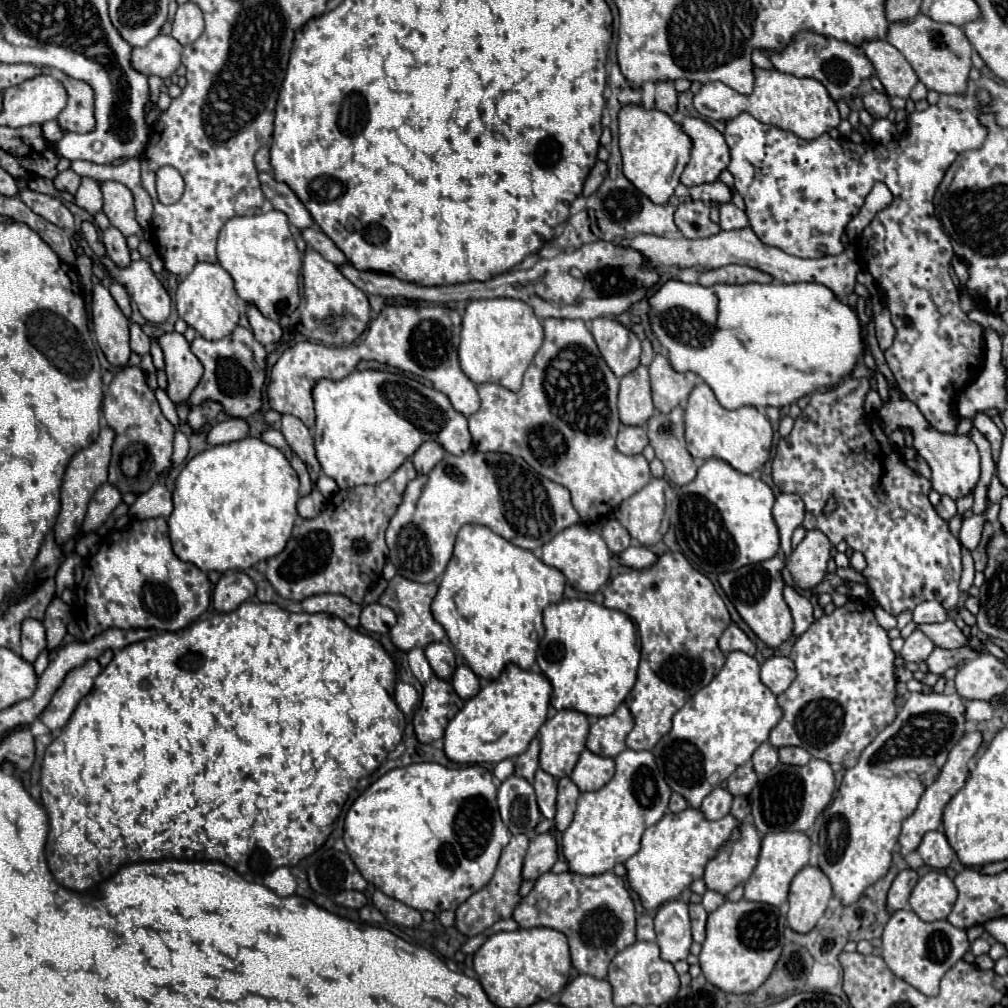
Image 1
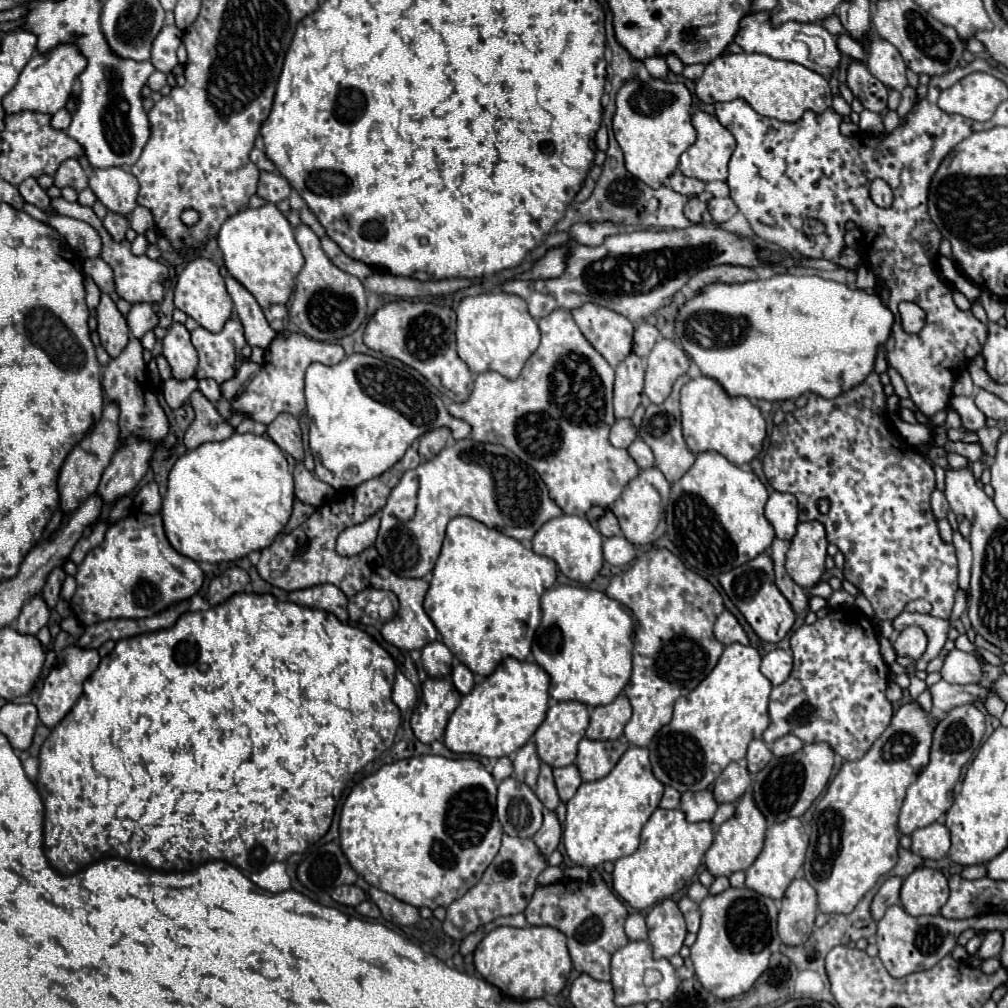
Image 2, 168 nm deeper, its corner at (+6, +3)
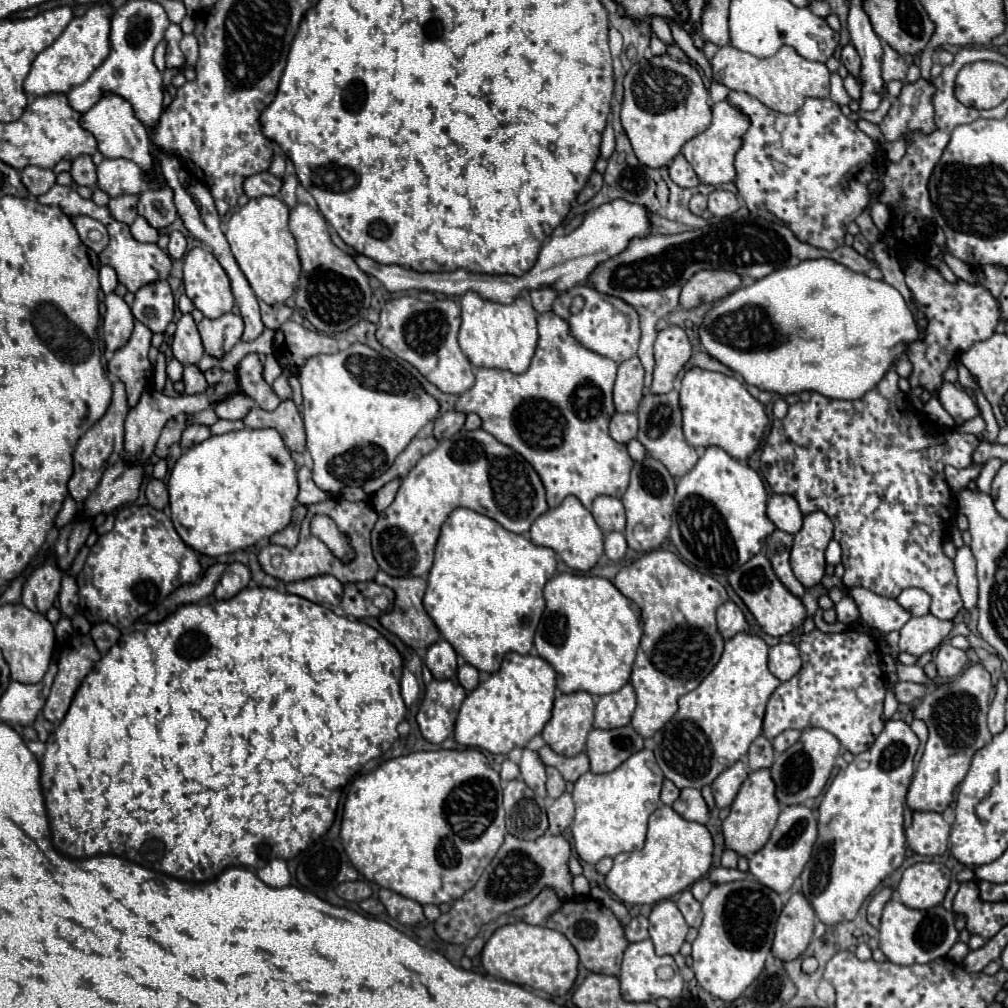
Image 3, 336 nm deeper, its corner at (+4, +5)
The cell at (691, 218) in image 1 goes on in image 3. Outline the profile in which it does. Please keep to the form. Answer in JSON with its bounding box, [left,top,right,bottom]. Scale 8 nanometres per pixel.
[689,193,707,215]

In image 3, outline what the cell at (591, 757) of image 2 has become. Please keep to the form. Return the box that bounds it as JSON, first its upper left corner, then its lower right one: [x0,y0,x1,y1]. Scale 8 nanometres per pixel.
[585,725,643,773]

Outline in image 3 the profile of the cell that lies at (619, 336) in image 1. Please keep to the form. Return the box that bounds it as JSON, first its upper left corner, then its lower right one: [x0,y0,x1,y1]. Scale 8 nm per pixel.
[553,285,641,363]

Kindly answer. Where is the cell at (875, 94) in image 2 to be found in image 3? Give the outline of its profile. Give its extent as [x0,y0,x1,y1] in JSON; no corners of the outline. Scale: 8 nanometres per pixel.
[841,45,861,77]

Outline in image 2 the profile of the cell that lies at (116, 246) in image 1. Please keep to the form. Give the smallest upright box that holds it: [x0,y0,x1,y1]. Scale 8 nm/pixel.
[103,213,129,241]

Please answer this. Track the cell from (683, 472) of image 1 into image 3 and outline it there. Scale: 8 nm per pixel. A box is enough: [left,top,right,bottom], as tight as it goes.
[637,391,699,477]

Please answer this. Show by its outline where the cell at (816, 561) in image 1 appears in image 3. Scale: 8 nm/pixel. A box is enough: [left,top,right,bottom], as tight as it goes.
[791,511,833,589]

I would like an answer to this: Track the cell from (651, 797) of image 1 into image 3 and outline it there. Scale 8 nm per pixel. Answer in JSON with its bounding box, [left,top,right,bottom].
[571,749,663,863]

